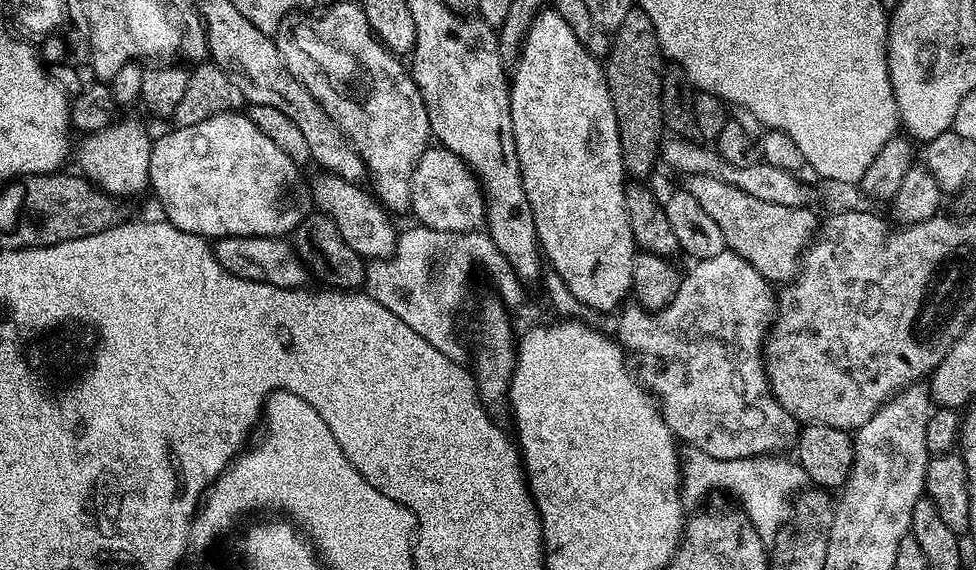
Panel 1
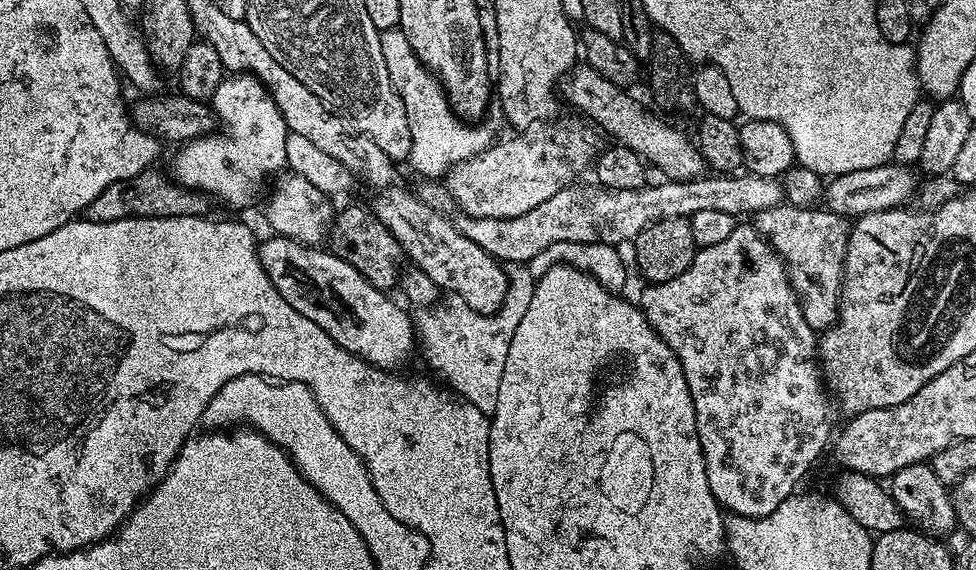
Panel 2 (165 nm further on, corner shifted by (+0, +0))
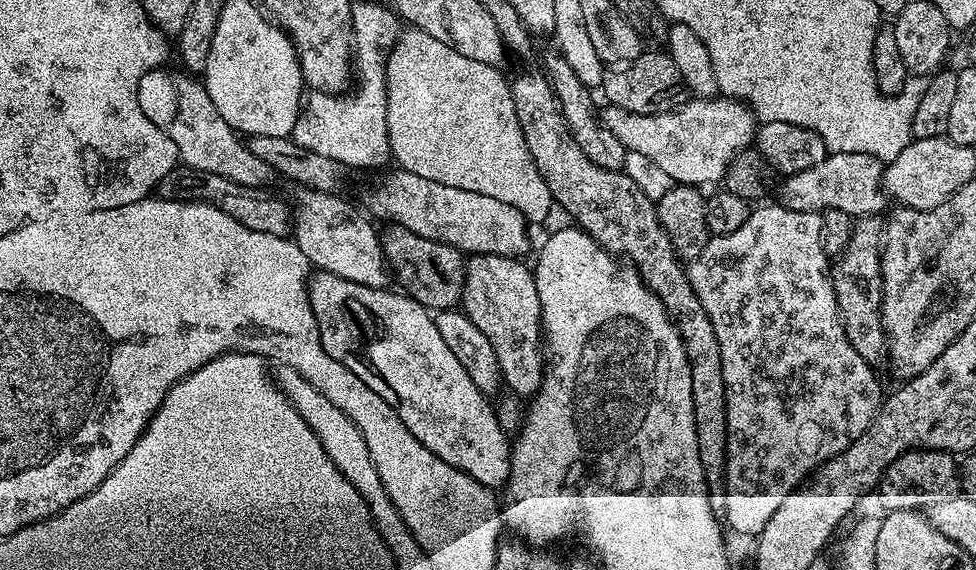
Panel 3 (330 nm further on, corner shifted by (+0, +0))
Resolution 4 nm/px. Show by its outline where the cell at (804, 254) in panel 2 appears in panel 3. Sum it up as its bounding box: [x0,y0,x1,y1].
[831,215,888,366]

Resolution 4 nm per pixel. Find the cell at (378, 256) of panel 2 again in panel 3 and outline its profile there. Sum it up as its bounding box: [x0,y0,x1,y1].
[380,224,466,310]

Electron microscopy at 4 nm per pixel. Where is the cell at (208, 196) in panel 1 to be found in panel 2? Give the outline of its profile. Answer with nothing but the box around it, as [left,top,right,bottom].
[170,75,289,208]

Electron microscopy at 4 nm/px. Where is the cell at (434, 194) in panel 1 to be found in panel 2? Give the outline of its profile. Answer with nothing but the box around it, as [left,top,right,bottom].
[446,120,598,218]

